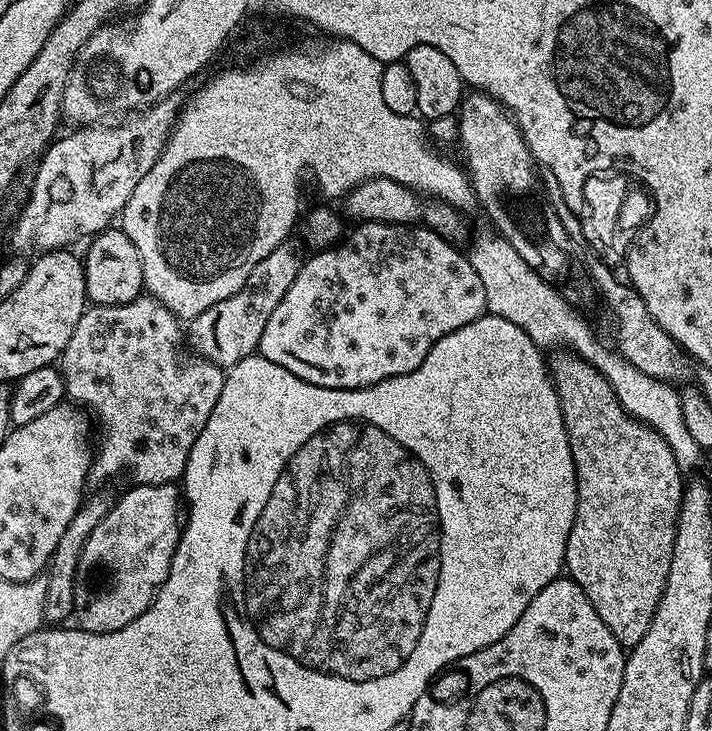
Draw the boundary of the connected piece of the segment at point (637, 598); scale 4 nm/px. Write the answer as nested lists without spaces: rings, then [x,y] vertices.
[[[556,350],[550,356],[550,371],[556,386],[556,393],[560,398],[562,406],[562,418],[568,431],[570,442],[570,454],[574,458],[574,470],[576,471],[576,513],[574,514],[574,526],[570,526],[570,538],[566,538],[566,554],[564,555],[564,566],[567,575],[590,598],[594,610],[598,610],[598,618],[610,626],[610,634],[623,646],[625,650],[631,650],[646,638],[646,630],[650,630],[650,622],[654,618],[654,610],[658,610],[658,602],[666,590],[666,578],[670,578],[670,558],[674,558],[674,536],[676,534],[676,519],[680,513],[680,500],[684,496],[686,480],[683,480],[682,470],[670,450],[670,446],[648,424],[641,420],[635,420],[625,410],[622,402],[614,394],[610,382],[590,362],[580,359],[574,352],[567,350]]]

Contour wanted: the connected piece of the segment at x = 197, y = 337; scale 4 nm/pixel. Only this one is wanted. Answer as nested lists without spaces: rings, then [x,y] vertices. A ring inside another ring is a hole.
[[[288,246],[275,248],[246,278],[246,282],[230,298],[210,306],[202,314],[198,314],[187,325],[186,332],[190,337],[191,347],[195,355],[221,366],[231,366],[239,360],[245,360],[259,349],[262,330],[266,330],[266,322],[270,322],[270,314],[274,314],[274,306],[282,302],[286,290],[294,282],[302,260],[288,249]]]

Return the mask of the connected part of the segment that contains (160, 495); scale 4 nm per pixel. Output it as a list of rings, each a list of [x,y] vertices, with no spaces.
[[[138,484],[129,487],[124,497],[113,503],[112,509],[94,526],[94,534],[86,538],[82,558],[78,562],[74,582],[74,620],[86,632],[122,630],[138,614],[142,614],[156,599],[156,591],[168,577],[174,550],[182,531],[182,492],[176,484]]]

